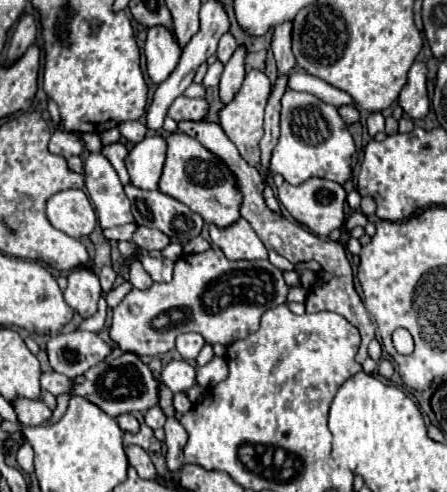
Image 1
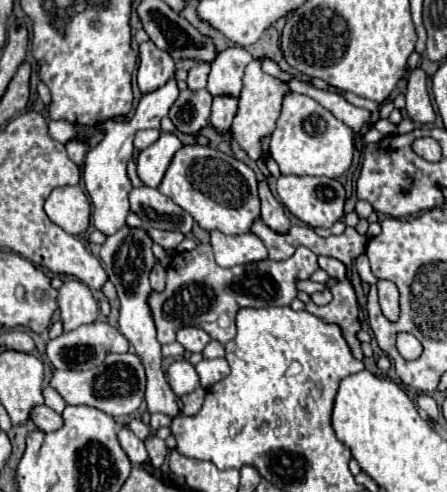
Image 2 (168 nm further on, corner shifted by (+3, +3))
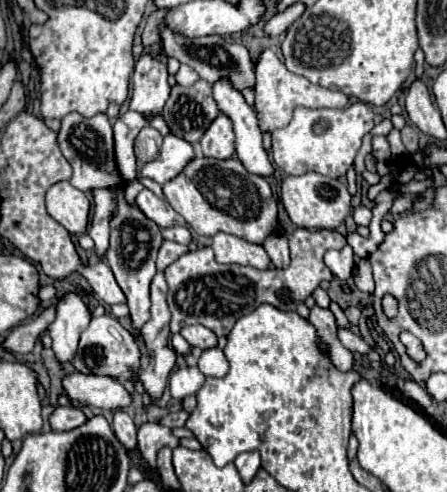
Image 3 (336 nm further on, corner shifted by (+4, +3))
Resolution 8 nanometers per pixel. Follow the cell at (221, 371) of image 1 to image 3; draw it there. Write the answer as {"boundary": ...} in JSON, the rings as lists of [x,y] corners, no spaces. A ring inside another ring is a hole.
{"boundary":[[[218,347],[206,349],[198,359],[198,369],[210,377],[224,377],[228,373],[228,361],[226,361],[222,349],[218,349]]]}

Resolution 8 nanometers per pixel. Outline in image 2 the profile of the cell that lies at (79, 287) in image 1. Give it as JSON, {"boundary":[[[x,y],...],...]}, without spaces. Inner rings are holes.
{"boundary":[[[69,279],[63,283],[57,295],[57,303],[61,309],[65,331],[77,329],[85,323],[93,323],[99,315],[99,307],[91,289],[77,279]]]}

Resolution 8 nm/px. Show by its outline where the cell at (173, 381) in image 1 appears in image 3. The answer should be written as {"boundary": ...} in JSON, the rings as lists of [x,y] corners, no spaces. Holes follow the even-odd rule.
{"boundary":[[[198,367],[174,369],[170,375],[170,393],[178,401],[182,401],[188,395],[196,395],[202,385],[204,385],[204,375]]]}

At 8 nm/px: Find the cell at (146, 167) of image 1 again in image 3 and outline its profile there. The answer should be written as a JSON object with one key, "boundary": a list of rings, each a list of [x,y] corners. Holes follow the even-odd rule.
{"boundary":[[[166,135],[164,143],[160,147],[160,157],[146,163],[142,169],[142,175],[148,179],[154,179],[156,183],[164,185],[176,175],[182,173],[182,169],[194,159],[194,149],[188,141],[176,137],[176,135]]]}

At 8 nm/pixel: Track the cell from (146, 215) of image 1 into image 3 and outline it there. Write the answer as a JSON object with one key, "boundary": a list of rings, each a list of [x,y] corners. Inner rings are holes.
{"boundary":[[[142,189],[136,197],[136,205],[142,209],[142,213],[146,213],[146,217],[150,217],[154,223],[158,223],[160,227],[174,227],[174,225],[186,225],[184,217],[178,215],[172,205],[164,199],[158,199],[150,189]]]}

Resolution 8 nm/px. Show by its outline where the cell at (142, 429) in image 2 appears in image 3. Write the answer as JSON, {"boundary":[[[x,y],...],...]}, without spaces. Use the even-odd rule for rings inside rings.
{"boundary":[[[144,423],[138,429],[138,449],[142,457],[148,461],[152,469],[157,470],[156,459],[158,451],[162,447],[174,449],[180,443],[178,437],[174,437],[172,429],[160,425],[160,423]]]}

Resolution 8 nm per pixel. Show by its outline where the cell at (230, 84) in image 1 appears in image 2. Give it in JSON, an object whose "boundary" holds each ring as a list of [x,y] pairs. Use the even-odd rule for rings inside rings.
{"boundary":[[[219,95],[213,97],[213,109],[211,109],[211,125],[217,131],[229,131],[231,121],[235,117],[237,99],[233,95]]]}

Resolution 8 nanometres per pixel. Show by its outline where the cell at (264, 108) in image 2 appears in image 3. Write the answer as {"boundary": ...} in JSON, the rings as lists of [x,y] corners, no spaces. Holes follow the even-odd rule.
{"boundary":[[[266,49],[256,63],[256,109],[258,109],[258,121],[262,131],[274,131],[280,129],[282,125],[290,123],[290,111],[294,107],[306,107],[306,109],[318,109],[318,107],[344,107],[348,103],[348,95],[340,91],[332,91],[320,85],[314,85],[306,81],[306,77],[290,73],[286,65],[276,57],[274,51]]]}

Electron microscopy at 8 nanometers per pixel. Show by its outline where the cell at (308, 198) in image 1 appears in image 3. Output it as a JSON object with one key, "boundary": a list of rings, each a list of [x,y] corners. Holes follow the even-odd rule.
{"boundary":[[[306,173],[300,177],[286,177],[282,181],[282,203],[292,219],[294,225],[304,229],[336,229],[346,215],[350,213],[350,193],[346,185],[338,179],[320,175],[320,173]]]}

